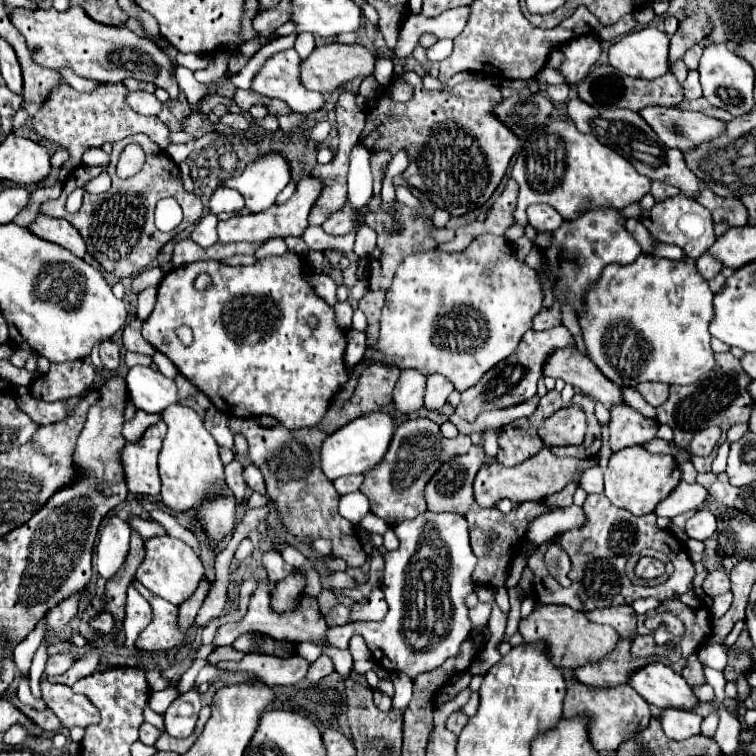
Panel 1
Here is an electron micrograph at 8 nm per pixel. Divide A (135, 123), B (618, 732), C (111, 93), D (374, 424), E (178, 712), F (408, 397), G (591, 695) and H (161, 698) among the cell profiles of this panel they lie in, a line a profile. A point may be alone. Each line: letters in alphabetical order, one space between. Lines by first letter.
A C
B G
D
E
F
H

